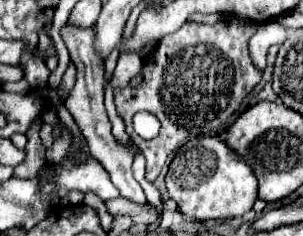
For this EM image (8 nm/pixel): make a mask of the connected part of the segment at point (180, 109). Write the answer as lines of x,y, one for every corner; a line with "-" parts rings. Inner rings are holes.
232,17
230,23
216,25
184,23
180,31
158,41
156,49
144,57
142,71
130,79
124,89
114,91
116,109
124,119
126,133
146,155
146,181
156,181
168,155
180,143
206,133
216,133
240,107
242,99
260,83
262,73
252,65
248,55
248,41
256,29
256,21
242,17
-
140,109
154,113
162,125
158,137
150,141
138,137
132,129
132,117

